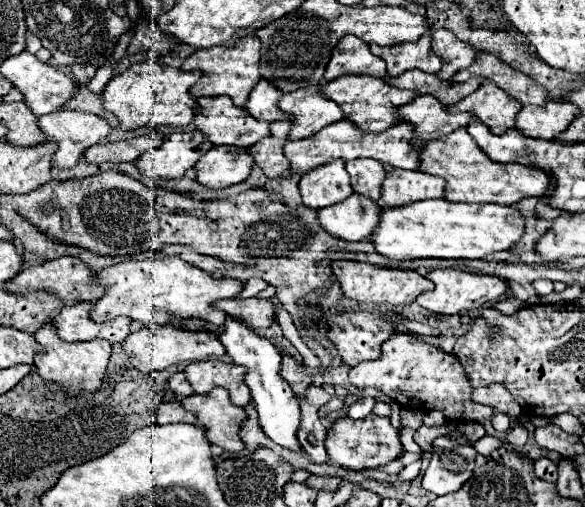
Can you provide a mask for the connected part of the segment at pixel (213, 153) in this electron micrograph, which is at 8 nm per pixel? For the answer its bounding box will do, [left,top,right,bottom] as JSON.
[195,146,253,190]

